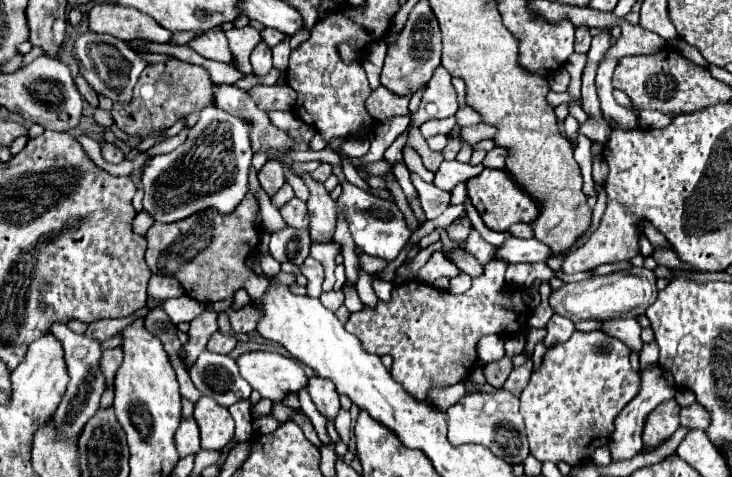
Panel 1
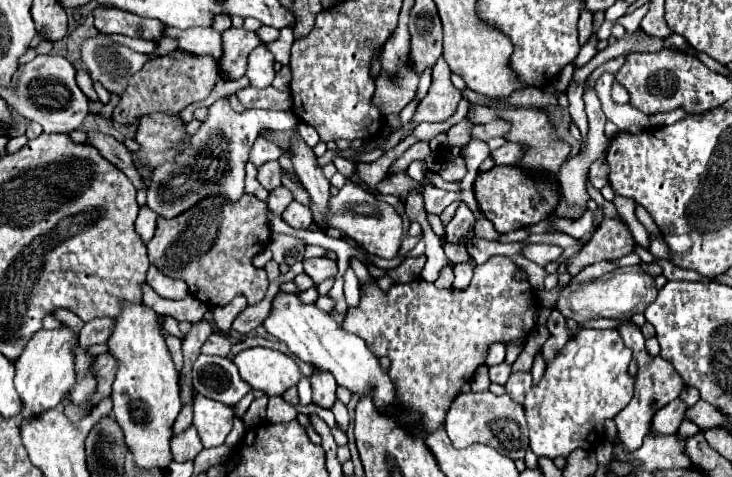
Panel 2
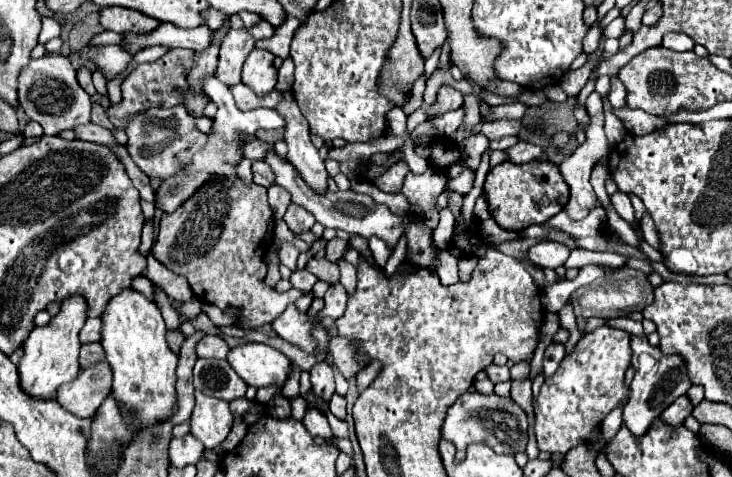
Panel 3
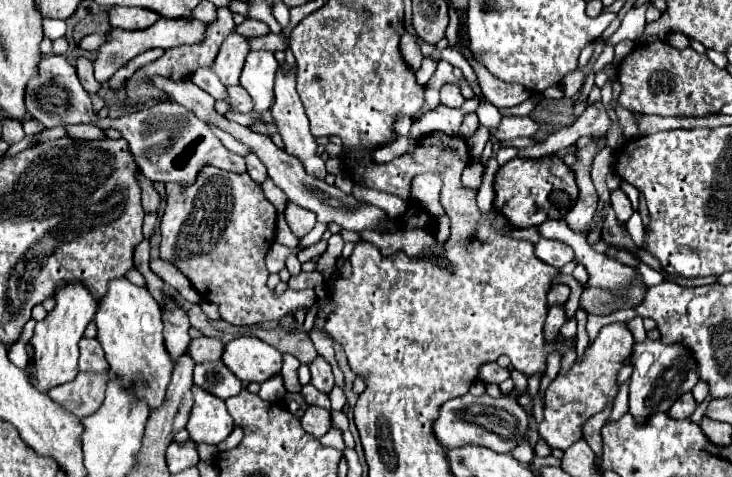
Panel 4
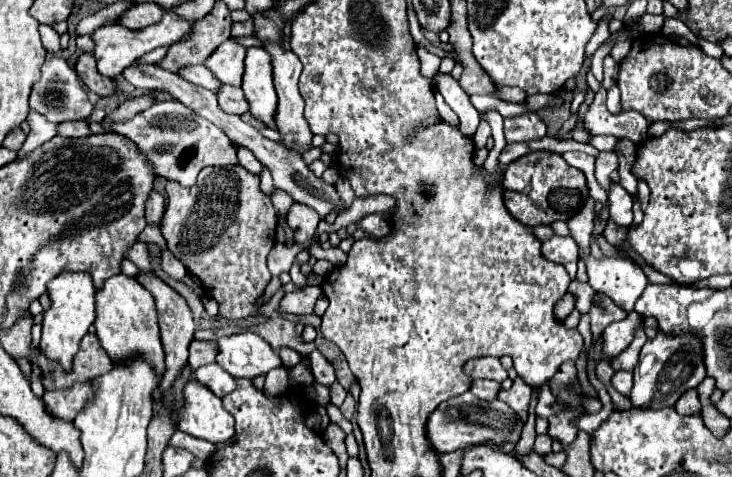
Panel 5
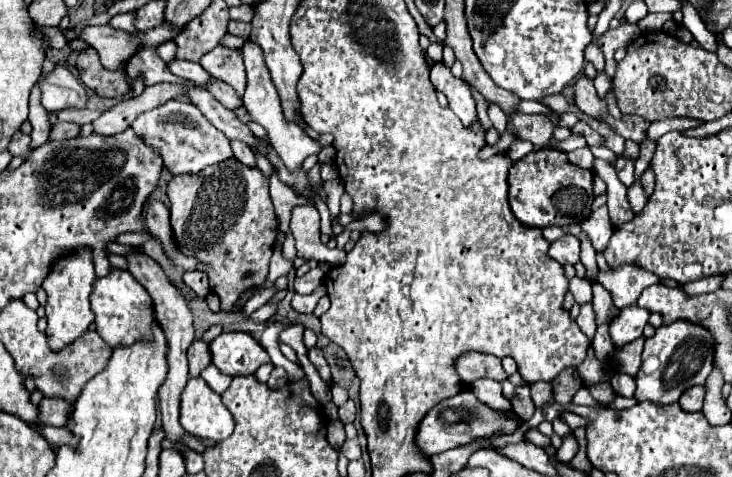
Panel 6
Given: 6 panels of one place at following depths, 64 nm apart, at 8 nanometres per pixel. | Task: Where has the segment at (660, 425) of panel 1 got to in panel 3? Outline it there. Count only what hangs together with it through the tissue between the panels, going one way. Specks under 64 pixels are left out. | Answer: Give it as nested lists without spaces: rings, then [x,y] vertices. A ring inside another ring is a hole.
[[[680,396],[674,404],[670,404],[662,414],[660,414],[660,420],[666,422],[668,426],[680,426],[692,412],[692,404],[686,396]]]

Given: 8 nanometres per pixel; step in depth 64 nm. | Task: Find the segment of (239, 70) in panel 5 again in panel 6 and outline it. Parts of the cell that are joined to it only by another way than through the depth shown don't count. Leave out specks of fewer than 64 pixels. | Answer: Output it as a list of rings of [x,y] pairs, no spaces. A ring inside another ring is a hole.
[[[216,46],[212,52],[202,56],[200,64],[214,78],[224,80],[236,92],[240,92],[240,96],[244,96],[246,72],[244,72],[244,62],[242,62],[242,50],[236,50],[236,48],[232,50],[232,48],[226,48],[226,46]]]

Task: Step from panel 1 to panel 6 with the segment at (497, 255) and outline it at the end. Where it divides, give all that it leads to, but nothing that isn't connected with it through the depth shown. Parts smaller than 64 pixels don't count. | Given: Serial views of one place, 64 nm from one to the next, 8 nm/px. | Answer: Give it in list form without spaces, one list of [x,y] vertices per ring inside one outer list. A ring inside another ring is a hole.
[[[564,234],[562,238],[558,238],[550,244],[548,256],[552,256],[562,266],[576,264],[580,260],[580,242],[576,242],[572,234]]]

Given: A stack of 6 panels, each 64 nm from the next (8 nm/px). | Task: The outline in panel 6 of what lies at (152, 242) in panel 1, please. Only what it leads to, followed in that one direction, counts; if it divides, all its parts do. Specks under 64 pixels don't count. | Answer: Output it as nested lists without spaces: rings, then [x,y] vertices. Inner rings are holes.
[[[226,160],[224,164],[214,164],[214,166],[208,166],[204,168],[202,172],[198,172],[196,176],[174,176],[170,182],[168,182],[168,198],[170,198],[170,226],[172,226],[172,234],[174,234],[174,242],[178,246],[178,250],[186,256],[192,256],[200,262],[198,270],[204,272],[208,276],[208,286],[210,286],[210,292],[216,294],[220,298],[220,310],[222,312],[234,312],[236,306],[238,306],[238,300],[244,292],[248,290],[256,290],[260,286],[264,286],[266,282],[266,276],[268,276],[268,260],[272,256],[272,250],[274,250],[274,242],[276,242],[276,234],[278,234],[278,218],[274,214],[274,206],[272,206],[272,200],[270,200],[270,194],[268,194],[268,180],[264,180],[262,172],[258,168],[248,168],[244,164],[240,164],[238,160]],[[318,286],[318,288],[316,288],[312,294],[308,294],[308,296],[294,294],[290,306],[292,306],[292,310],[296,310],[296,312],[300,312],[300,314],[312,314],[312,310],[316,308],[318,300],[320,300],[324,294],[326,294],[326,288],[324,288],[324,286]]]

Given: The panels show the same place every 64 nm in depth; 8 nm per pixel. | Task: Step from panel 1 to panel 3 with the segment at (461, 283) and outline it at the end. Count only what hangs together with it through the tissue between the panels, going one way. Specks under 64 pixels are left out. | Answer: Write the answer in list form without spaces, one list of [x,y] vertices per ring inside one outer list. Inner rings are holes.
[[[462,256],[458,260],[458,276],[460,276],[460,282],[468,282],[470,280],[470,274],[472,274],[474,266],[476,266],[476,258],[472,258],[472,256]]]

